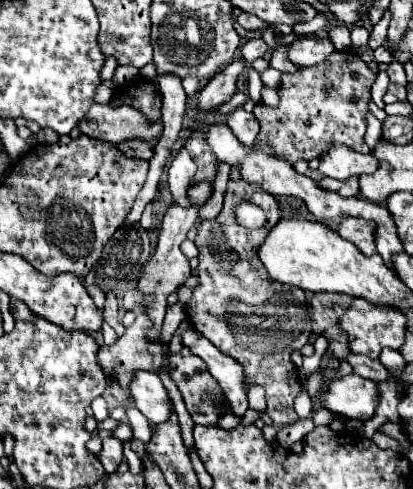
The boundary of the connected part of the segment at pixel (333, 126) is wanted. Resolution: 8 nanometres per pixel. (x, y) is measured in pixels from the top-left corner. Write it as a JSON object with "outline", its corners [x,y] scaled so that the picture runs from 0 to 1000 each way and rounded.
{"outline":[[[847,100],[838,104],[809,104],[785,129],[760,137],[726,137],[717,149],[683,153],[683,166],[673,174],[673,198],[678,211],[668,219],[625,211],[615,223],[620,243],[630,247],[630,272],[620,280],[615,305],[659,305],[659,313],[702,337],[736,325],[765,325],[789,297],[799,292],[833,292],[857,309],[881,309],[881,272],[886,272],[886,247],[881,235],[891,231],[891,207],[896,207],[896,178],[910,166],[906,149],[891,141],[891,133]]]}

